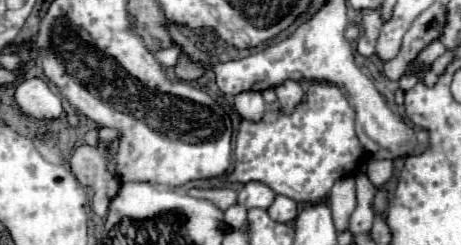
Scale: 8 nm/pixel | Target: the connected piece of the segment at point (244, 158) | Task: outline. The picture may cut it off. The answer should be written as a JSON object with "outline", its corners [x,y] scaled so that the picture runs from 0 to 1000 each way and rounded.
{"outline":[[[685,335],[672,351],[664,408],[633,465],[620,473],[581,449],[564,498],[521,506],[510,604],[512,686],[495,735],[560,735],[599,792],[642,824],[707,824],[716,759],[742,718],[772,710],[772,678],[781,686],[794,645],[768,531],[768,482],[768,441],[729,343]]]}

